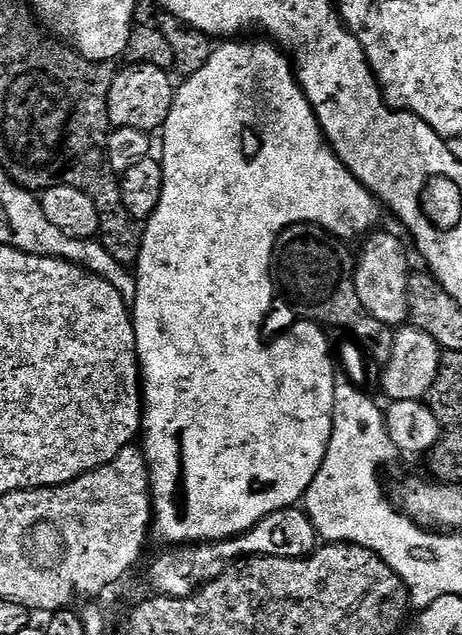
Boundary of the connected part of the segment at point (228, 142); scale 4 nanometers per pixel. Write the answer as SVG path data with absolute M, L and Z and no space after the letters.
M228 39L223 43L217 44L212 50L210 59L206 59L206 65L200 71L194 71L194 75L183 78L179 82L178 88L175 90L172 106L168 112L168 117L162 126L162 134L164 133L164 157L162 156L162 164L164 167L164 186L162 187L162 199L158 199L158 207L152 212L146 224L142 229L142 247L140 248L140 258L136 260L134 266L134 276L136 278L136 299L134 308L131 310L132 326L136 329L136 354L140 357L140 375L143 381L142 385L142 448L144 457L148 460L148 478L152 484L152 516L154 518L154 533L160 537L165 537L169 541L169 546L184 547L189 543L215 543L218 541L227 541L240 534L248 532L249 529L255 527L263 517L269 517L271 513L277 513L283 509L291 509L303 498L308 492L310 483L314 479L314 475L318 475L318 471L322 467L322 463L326 459L326 451L330 443L330 435L332 434L332 416L334 415L334 387L338 380L338 365L332 362L332 349L328 346L329 334L325 332L321 326L315 323L309 323L303 319L297 320L297 325L293 329L288 329L272 346L267 349L264 341L260 338L260 328L264 325L264 316L272 309L272 293L274 297L274 282L272 280L272 252L276 246L276 237L284 229L290 228L292 225L319 225L320 228L332 234L333 237L341 239L349 239L348 237L363 238L365 235L371 234L377 228L376 225L380 221L381 206L366 186L358 183L356 176L351 173L348 168L336 157L336 152L329 145L324 137L324 132L320 129L320 124L316 121L314 111L310 107L310 103L306 99L304 92L300 90L299 83L296 82L296 75L292 68L291 60L271 40L260 39L264 41L244 41L248 39Z

